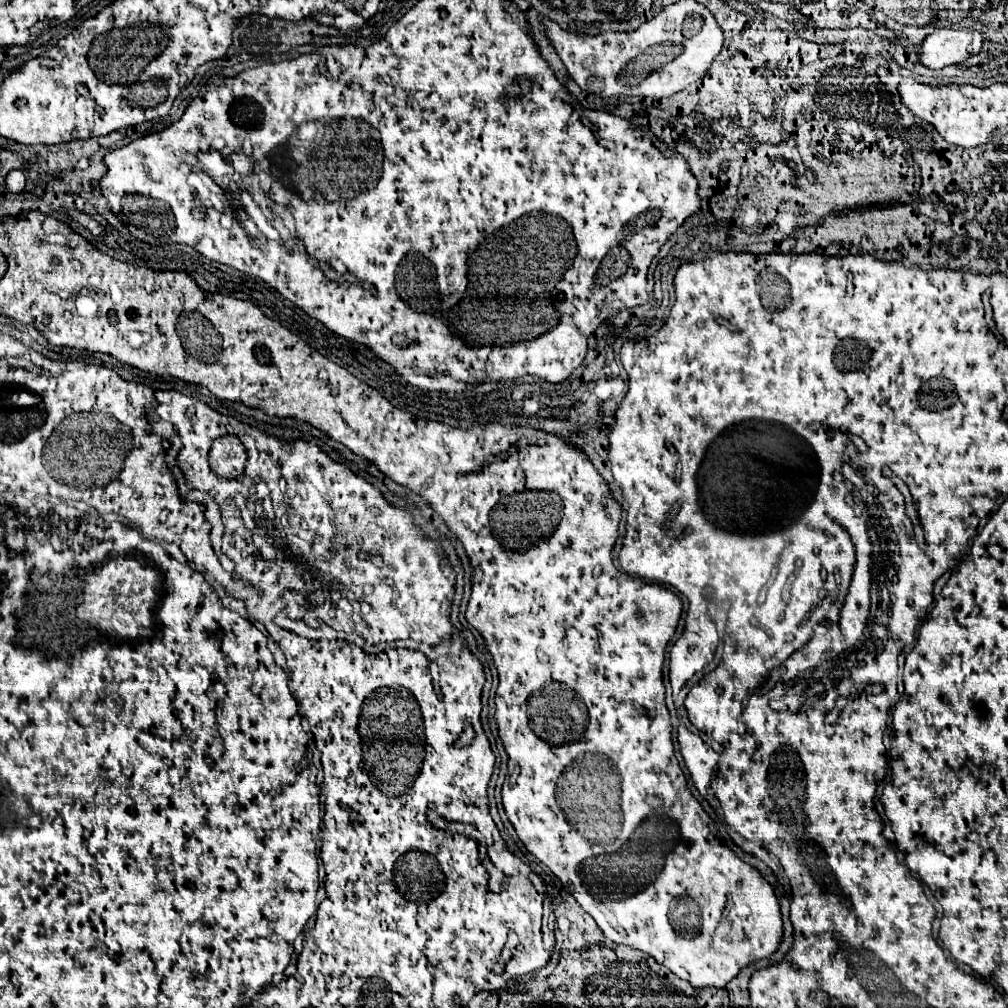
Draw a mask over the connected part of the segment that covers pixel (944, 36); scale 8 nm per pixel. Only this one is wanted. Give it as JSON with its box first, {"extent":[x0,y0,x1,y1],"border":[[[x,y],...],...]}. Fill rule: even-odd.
{"extent":[920,27,984,69],"border":[[[972,27],[968,29],[936,29],[924,41],[920,63],[930,69],[942,69],[946,65],[958,65],[980,53],[984,35]]]}

